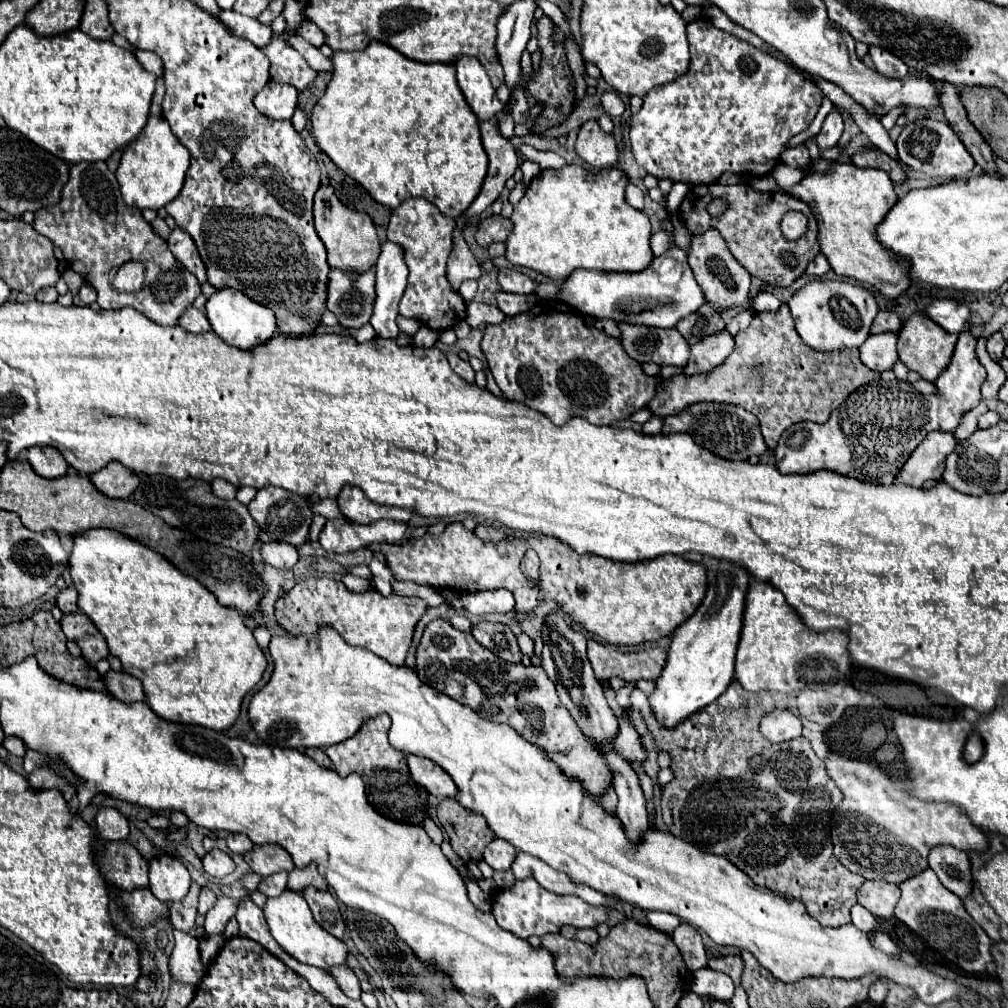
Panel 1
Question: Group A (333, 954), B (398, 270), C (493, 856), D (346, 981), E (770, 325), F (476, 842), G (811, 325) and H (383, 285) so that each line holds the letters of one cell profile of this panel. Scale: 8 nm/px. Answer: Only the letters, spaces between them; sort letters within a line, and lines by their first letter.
A
B H
C
D
E
F
G

